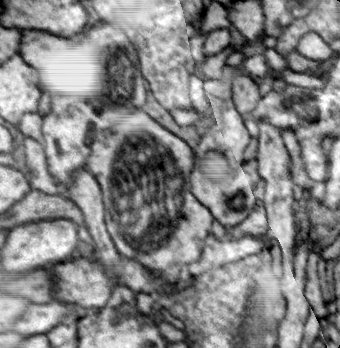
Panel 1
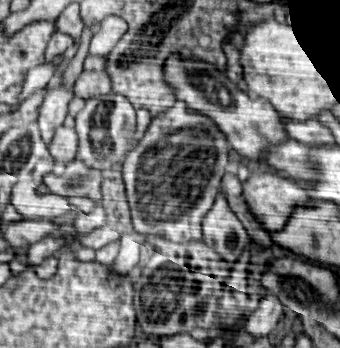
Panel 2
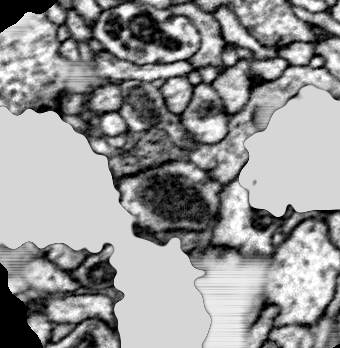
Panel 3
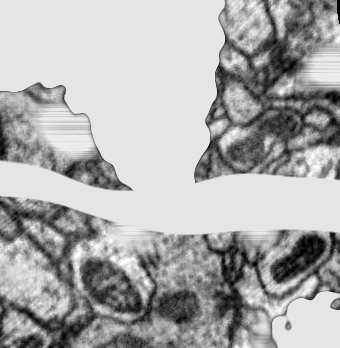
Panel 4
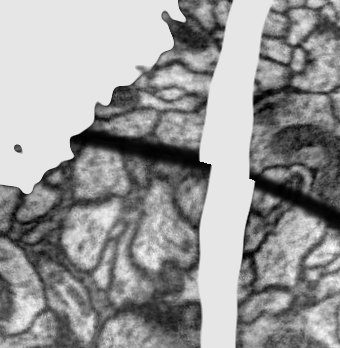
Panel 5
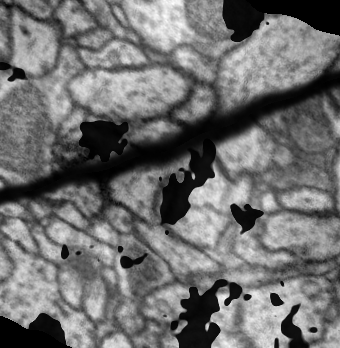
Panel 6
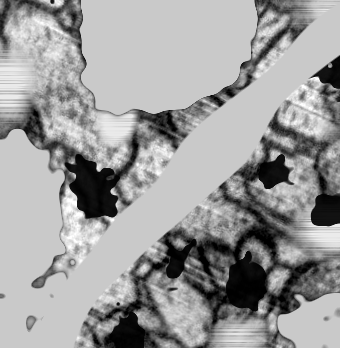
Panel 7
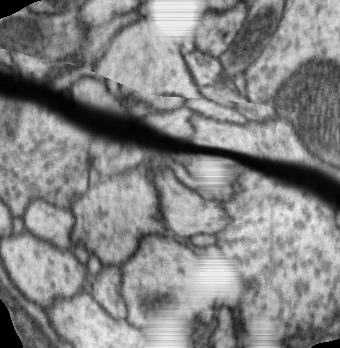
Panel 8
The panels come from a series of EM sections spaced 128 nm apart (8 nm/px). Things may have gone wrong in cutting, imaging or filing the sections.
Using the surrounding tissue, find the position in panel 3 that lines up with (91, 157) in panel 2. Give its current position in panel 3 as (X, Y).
(171, 116)

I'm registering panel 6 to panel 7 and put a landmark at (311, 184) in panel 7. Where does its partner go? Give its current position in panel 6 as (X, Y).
(188, 254)

